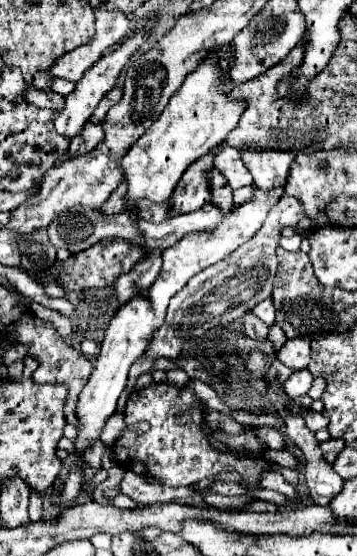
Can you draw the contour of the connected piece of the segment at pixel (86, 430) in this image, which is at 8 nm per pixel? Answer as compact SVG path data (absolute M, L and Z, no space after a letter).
M254 187L254 195L246 203L234 205L226 213L226 217L218 223L216 229L190 233L182 241L178 241L178 245L168 247L162 253L164 267L162 267L158 279L152 283L148 297L138 295L118 309L110 327L106 329L96 367L94 367L86 387L82 389L78 405L76 405L78 425L76 425L76 439L74 439L74 455L80 461L82 461L82 455L86 453L86 449L90 449L90 445L100 441L102 427L104 427L106 419L116 411L118 397L126 387L128 369L138 357L144 355L146 341L150 341L150 333L154 333L154 329L158 329L162 325L170 297L174 297L190 281L190 277L204 271L206 267L222 261L224 257L234 253L244 241L248 241L262 227L268 211L280 201L282 193L284 193L284 189L274 189L274 193L262 193L262 189Z

